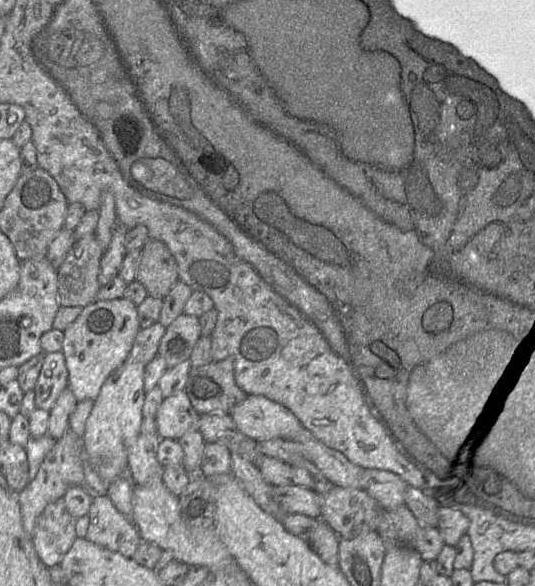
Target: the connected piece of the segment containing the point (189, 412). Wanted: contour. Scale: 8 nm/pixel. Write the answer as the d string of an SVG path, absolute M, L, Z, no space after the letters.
M185 390L164 398L155 416L160 438L178 440L190 431L198 430L198 414Z

